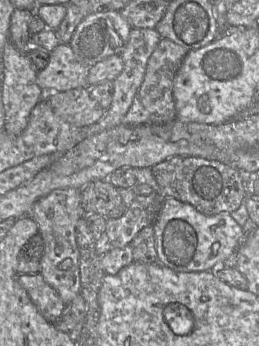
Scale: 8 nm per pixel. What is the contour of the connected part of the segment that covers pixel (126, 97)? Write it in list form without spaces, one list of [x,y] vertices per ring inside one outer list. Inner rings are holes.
[[[155,28],[131,29],[126,45],[120,50],[120,56],[123,61],[123,70],[113,80],[113,96],[110,107],[99,121],[80,129],[78,143],[94,134],[101,133],[122,124],[122,121],[131,107],[133,99],[142,84],[148,59],[160,39],[161,37]]]

